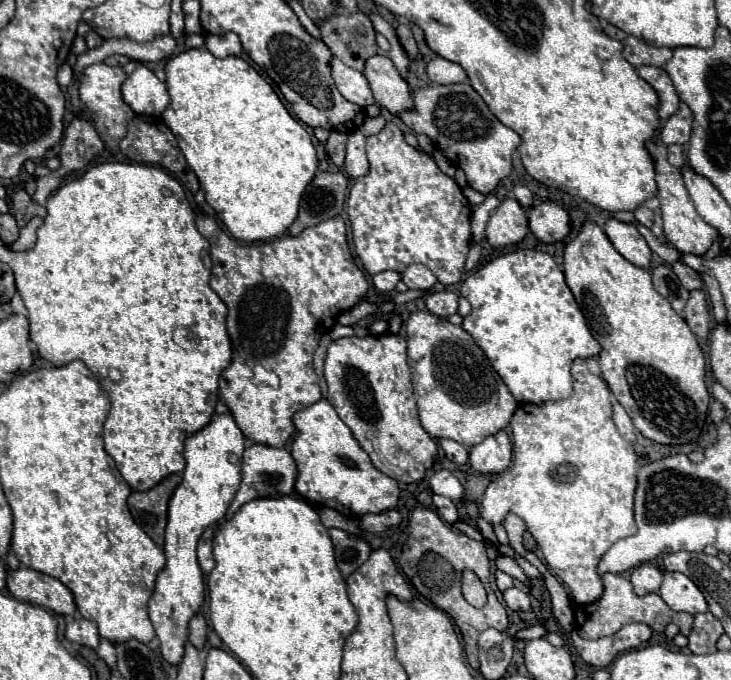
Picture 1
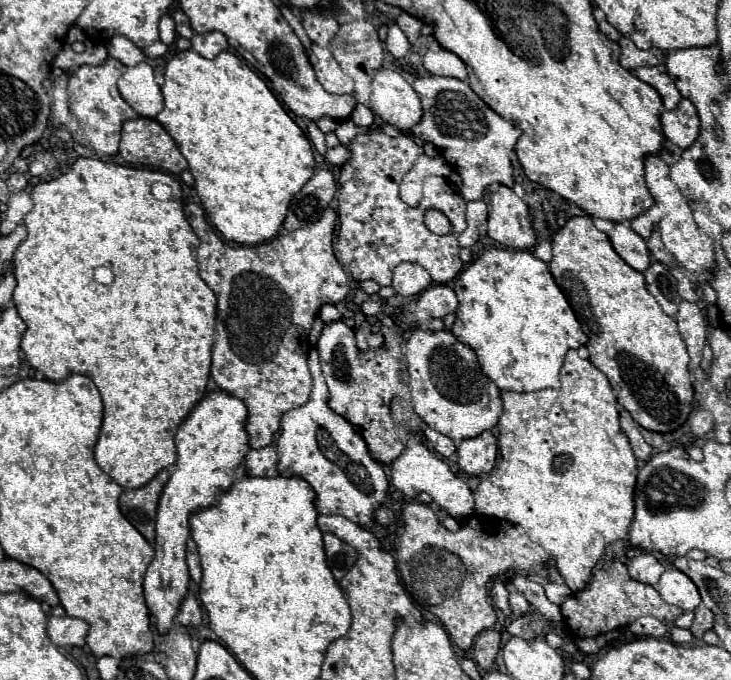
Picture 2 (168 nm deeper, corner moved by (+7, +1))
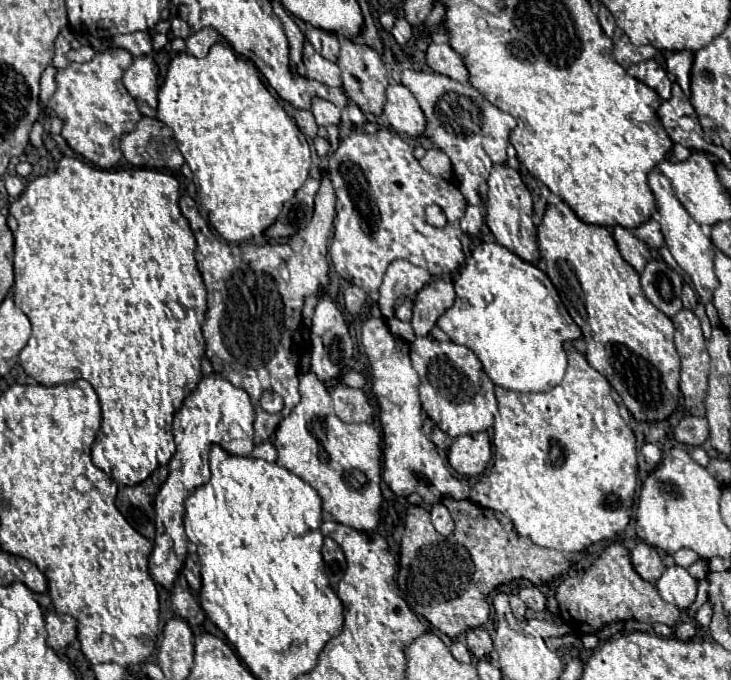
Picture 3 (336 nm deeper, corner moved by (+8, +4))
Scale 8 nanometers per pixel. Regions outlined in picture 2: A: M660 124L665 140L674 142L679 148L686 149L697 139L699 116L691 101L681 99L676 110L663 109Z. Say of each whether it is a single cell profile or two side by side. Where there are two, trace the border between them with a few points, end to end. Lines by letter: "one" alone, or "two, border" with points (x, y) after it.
A: one

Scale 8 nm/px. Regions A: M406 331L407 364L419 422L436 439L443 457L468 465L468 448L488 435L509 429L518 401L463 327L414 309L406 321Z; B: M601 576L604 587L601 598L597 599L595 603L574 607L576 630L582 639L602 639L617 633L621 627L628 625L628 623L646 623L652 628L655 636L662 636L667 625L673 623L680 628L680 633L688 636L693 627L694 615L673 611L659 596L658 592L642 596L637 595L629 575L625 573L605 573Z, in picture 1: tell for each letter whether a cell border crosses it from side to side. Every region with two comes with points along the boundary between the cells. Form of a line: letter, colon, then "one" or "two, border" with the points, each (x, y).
A: two, border (436, 440), (441, 437), (451, 438), (467, 448)
B: one

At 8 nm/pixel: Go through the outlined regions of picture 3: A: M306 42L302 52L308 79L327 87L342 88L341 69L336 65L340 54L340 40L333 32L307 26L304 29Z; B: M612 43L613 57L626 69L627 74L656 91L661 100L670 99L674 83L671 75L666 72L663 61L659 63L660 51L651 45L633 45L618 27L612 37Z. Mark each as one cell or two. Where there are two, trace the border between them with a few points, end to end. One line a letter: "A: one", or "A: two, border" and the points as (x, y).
A: two, border (306, 41), (322, 56), (335, 63)
B: two, border (658, 57), (641, 60), (631, 64), (626, 69)

